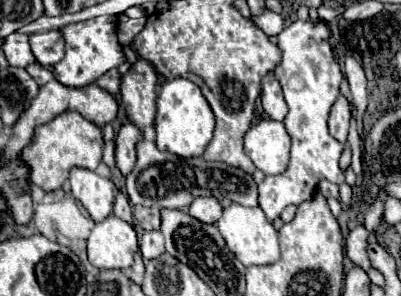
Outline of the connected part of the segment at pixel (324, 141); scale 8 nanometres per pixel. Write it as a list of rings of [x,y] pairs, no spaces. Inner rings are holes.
[[[294,21],[278,35],[278,47],[282,49],[282,63],[274,69],[288,103],[288,115],[284,117],[284,127],[292,137],[290,165],[282,175],[268,175],[258,185],[258,207],[264,211],[268,221],[274,221],[284,207],[300,205],[308,201],[320,179],[330,179],[332,183],[342,183],[344,173],[338,165],[338,159],[344,151],[344,145],[338,143],[328,133],[328,113],[336,97],[340,95],[342,71],[332,57],[328,43],[330,31],[326,23],[306,23]]]

